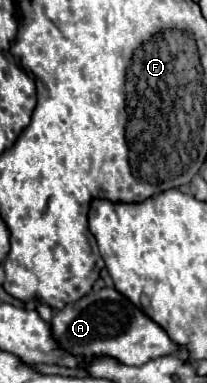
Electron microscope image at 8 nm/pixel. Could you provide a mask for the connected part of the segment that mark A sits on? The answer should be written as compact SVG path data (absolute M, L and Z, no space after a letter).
M103 287L97 293L87 293L83 299L57 311L51 319L53 335L69 353L85 355L87 359L99 355L111 355L125 365L143 365L149 359L177 353L181 347L173 343L167 333L135 307L125 295L113 287Z

